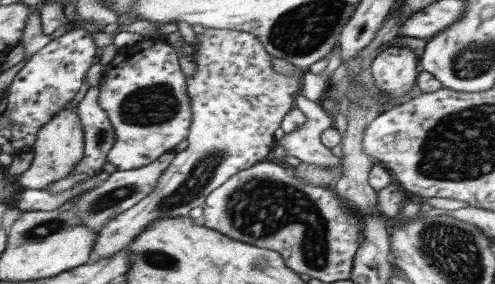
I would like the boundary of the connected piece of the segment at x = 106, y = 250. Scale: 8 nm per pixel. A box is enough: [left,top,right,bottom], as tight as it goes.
[91,29,303,263]

